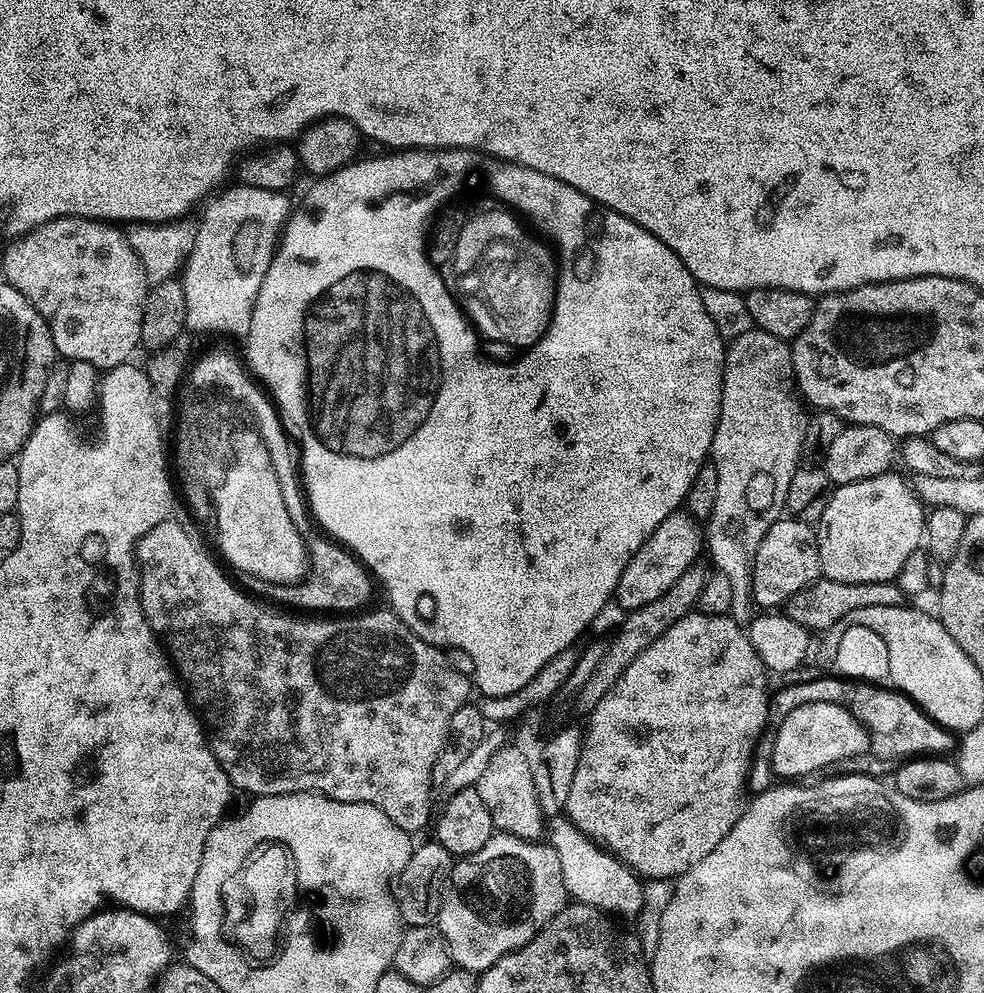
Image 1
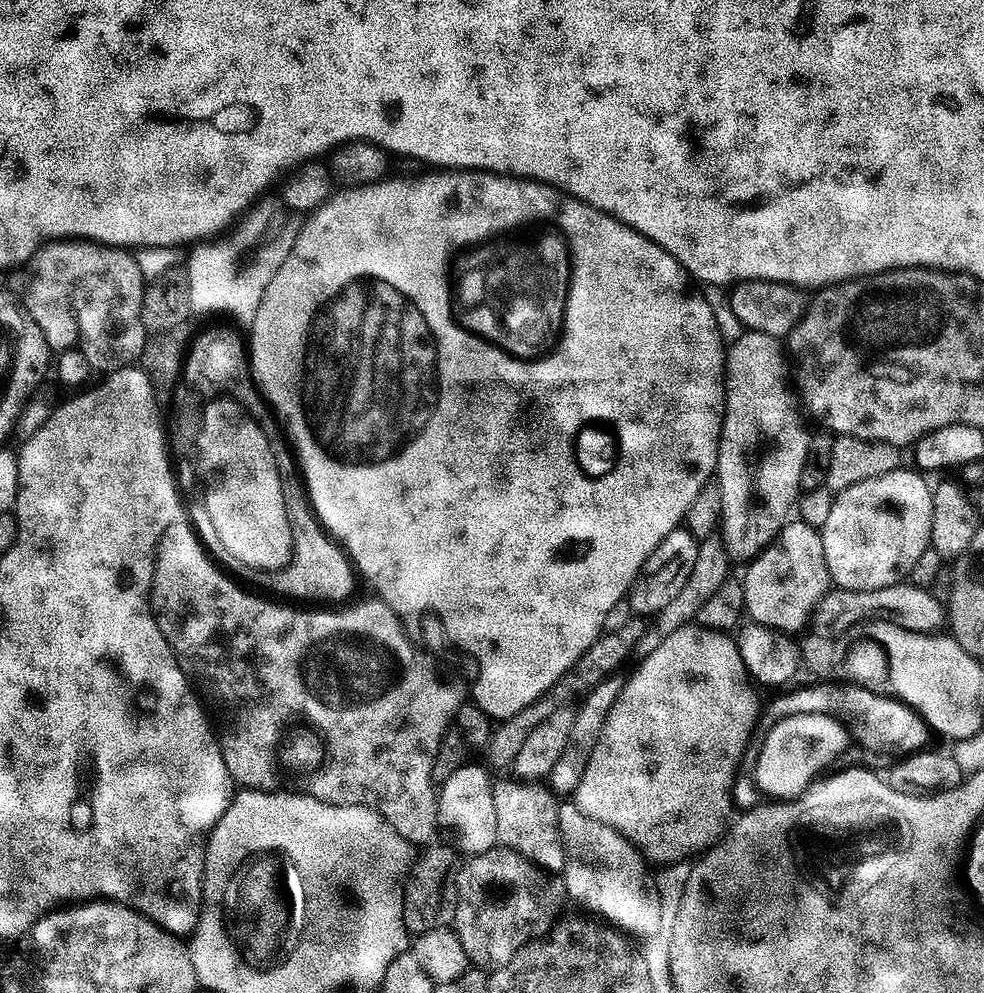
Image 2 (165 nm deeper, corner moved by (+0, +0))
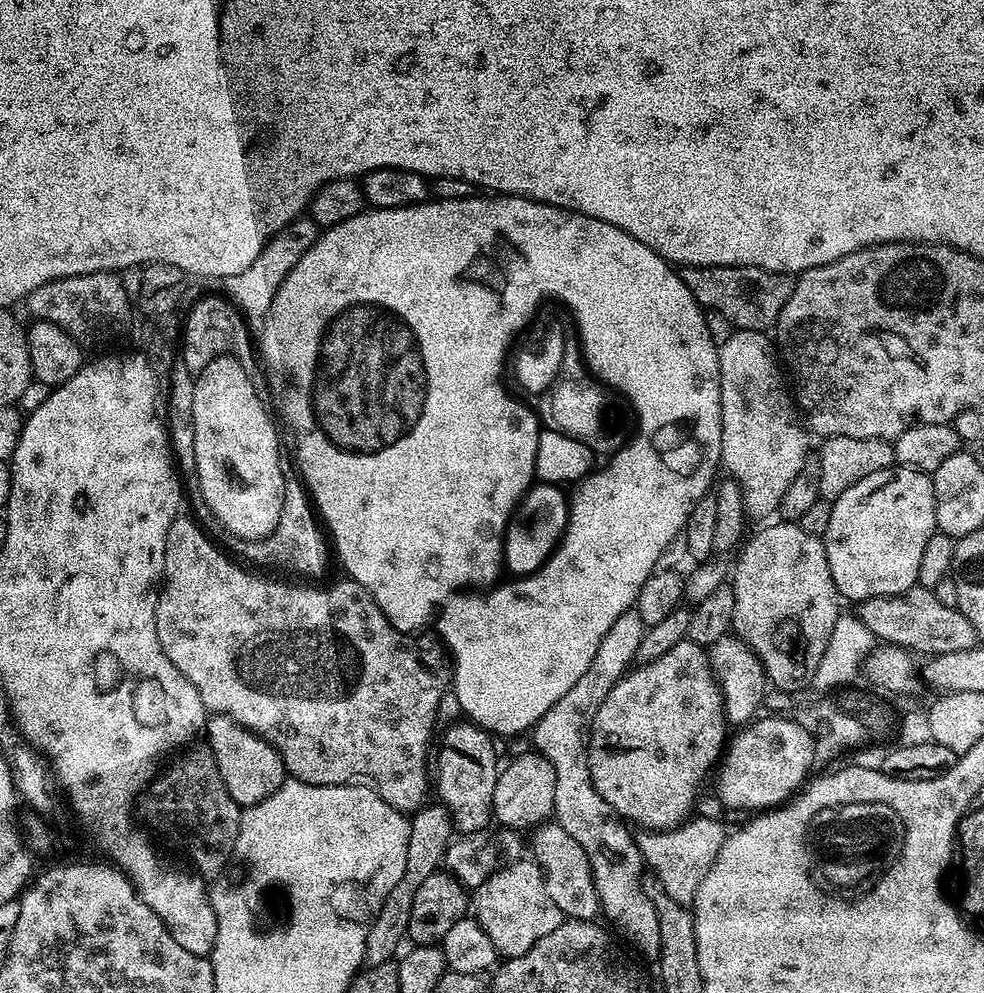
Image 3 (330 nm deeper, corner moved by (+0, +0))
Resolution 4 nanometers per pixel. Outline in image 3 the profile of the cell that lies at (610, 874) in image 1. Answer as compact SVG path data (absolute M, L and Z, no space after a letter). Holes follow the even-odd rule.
M635 610L622 613L614 621L614 626L610 626L610 630L602 634L602 642L598 642L598 650L594 650L594 662L590 662L586 674L582 674L582 678L578 678L578 682L574 682L574 686L570 686L570 690L566 690L566 694L562 694L562 698L558 698L558 702L554 702L550 710L546 710L546 714L542 714L535 728L531 729L530 737L532 736L533 742L536 743L533 744L535 751L546 757L550 766L554 766L554 806L552 807L554 820L562 826L562 830L566 830L566 834L570 834L570 838L574 838L574 842L578 842L578 846L582 846L590 864L603 915L605 917L608 915L612 919L613 926L642 955L656 958L660 955L660 923L658 914L644 889L646 865L643 854L636 844L635 835L632 832L628 833L629 825L612 809L610 802L606 802L606 798L598 794L590 778L590 762L588 761L588 737L592 734L594 718L602 702L606 702L610 690L614 690L617 682L628 674L637 661L638 646L642 642L645 631L646 625Z

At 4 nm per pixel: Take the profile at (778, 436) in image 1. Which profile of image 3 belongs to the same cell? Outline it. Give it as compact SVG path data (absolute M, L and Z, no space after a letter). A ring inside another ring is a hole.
M736 328L724 344L719 345L718 351L723 471L728 471L725 473L742 490L744 511L749 517L768 516L771 512L773 515L786 490L790 490L790 482L798 478L798 470L802 470L810 458L809 433L798 415L785 373L778 363L777 345L768 332Z

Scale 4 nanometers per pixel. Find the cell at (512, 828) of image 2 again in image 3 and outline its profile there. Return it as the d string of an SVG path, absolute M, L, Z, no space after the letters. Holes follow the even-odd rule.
M555 822L537 824L531 829L530 836L531 855L542 870L546 890L550 893L550 898L554 898L554 906L558 906L561 917L595 921L596 915L599 917L602 909L590 864L582 846L578 846L578 842L574 842L574 838L570 838L570 834L566 834L566 830L562 830L562 826Z

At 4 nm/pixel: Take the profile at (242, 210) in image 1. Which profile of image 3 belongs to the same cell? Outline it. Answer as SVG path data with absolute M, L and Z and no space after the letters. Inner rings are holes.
M297 218L268 241L262 254L258 254L258 258L254 258L254 262L250 262L250 266L246 266L246 270L242 270L242 274L234 274L223 281L225 288L223 291L226 293L227 299L239 308L240 315L244 317L245 321L263 321L274 302L274 294L278 294L286 274L290 274L290 270L294 270L298 258L302 258L302 254L306 254L306 250L310 250L310 246L314 246L317 235L318 226L311 218Z

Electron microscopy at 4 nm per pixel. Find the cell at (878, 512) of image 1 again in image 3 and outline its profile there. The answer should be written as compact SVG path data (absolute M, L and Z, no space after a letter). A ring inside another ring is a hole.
M893 466L878 470L878 474L869 474L832 501L830 526L826 526L822 537L826 562L830 562L830 578L834 578L834 586L845 601L905 595L911 588L917 587L922 550L926 550L926 542L930 542L937 530L934 486L925 473Z

